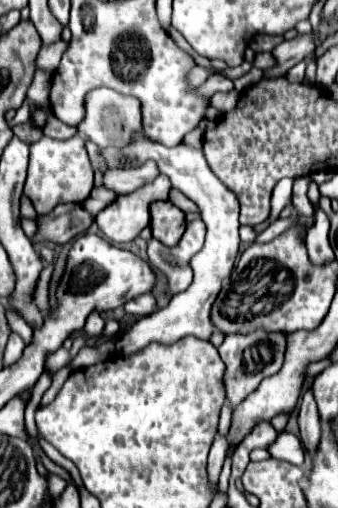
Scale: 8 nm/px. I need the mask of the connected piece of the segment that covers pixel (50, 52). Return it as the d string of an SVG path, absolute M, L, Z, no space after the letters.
M60 41L60 43L52 43L52 45L42 45L40 53L38 53L38 59L36 59L36 69L38 71L48 71L48 73L54 73L63 52L68 48L67 41Z

